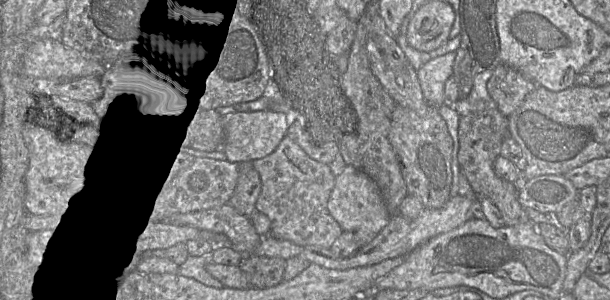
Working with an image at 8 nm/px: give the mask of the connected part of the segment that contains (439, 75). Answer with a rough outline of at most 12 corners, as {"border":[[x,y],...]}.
{"border":[[456,52],[429,60],[417,71],[429,106],[444,104]]}

